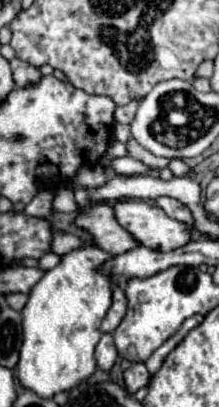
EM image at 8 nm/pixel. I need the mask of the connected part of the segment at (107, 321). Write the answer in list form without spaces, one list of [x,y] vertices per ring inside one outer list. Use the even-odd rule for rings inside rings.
[[[116,287],[116,289],[112,291],[112,307],[108,309],[108,313],[106,313],[106,317],[104,317],[104,323],[102,323],[102,327],[100,327],[102,333],[112,333],[112,331],[120,325],[120,321],[122,321],[124,315],[126,315],[126,305],[128,305],[128,301],[126,301],[124,289],[122,289],[122,287]]]

